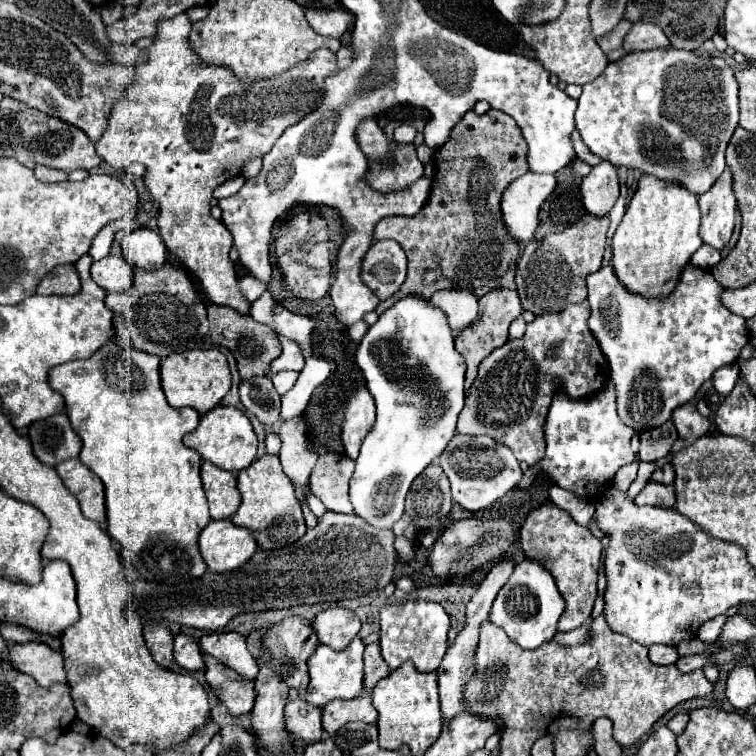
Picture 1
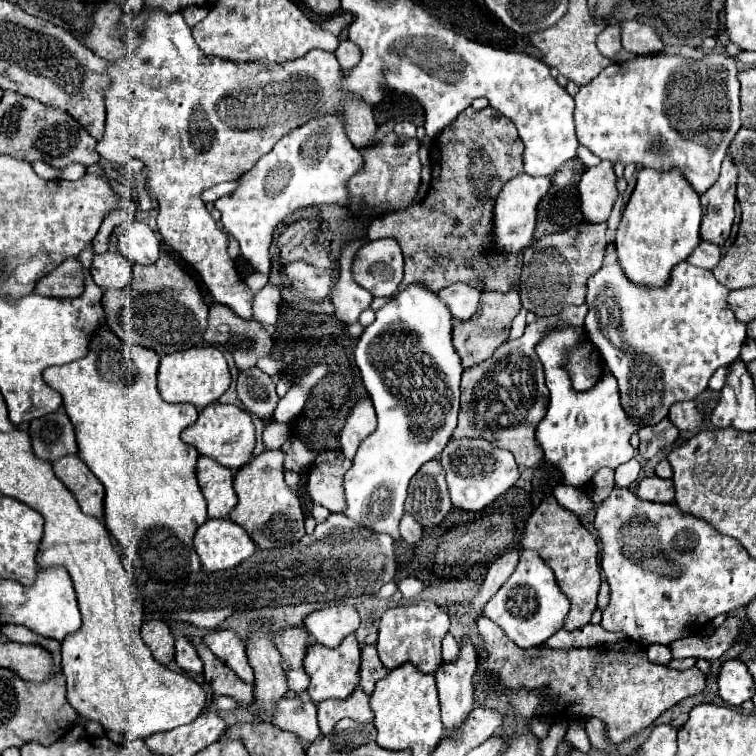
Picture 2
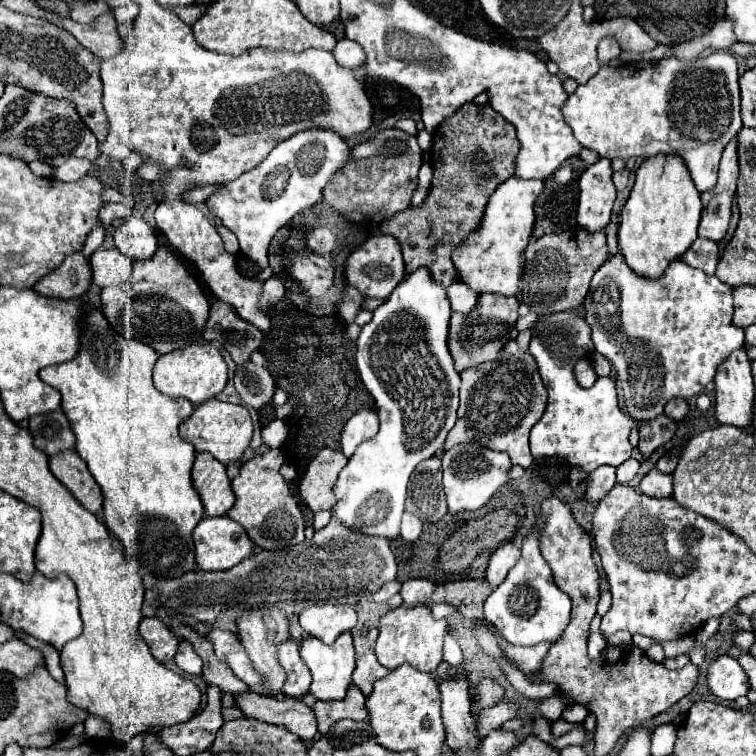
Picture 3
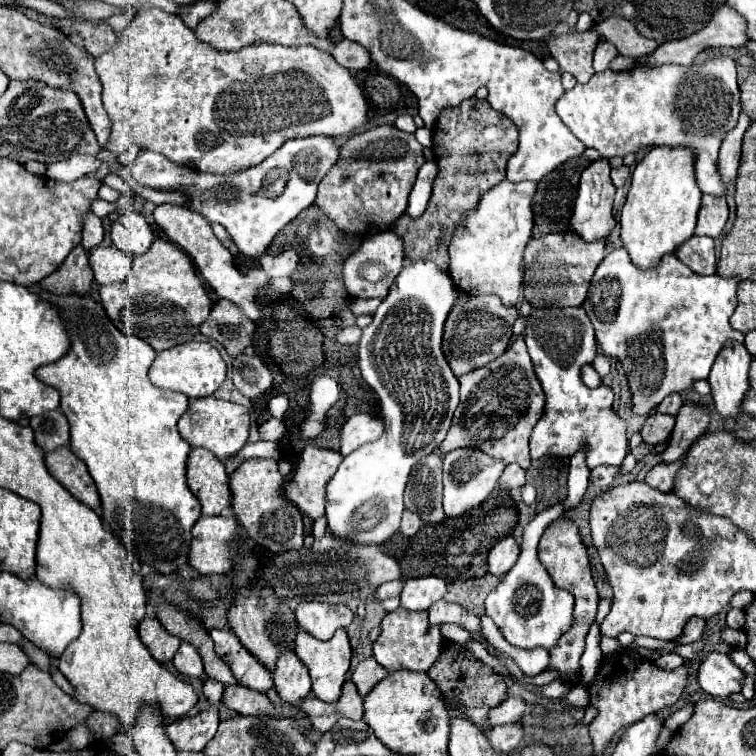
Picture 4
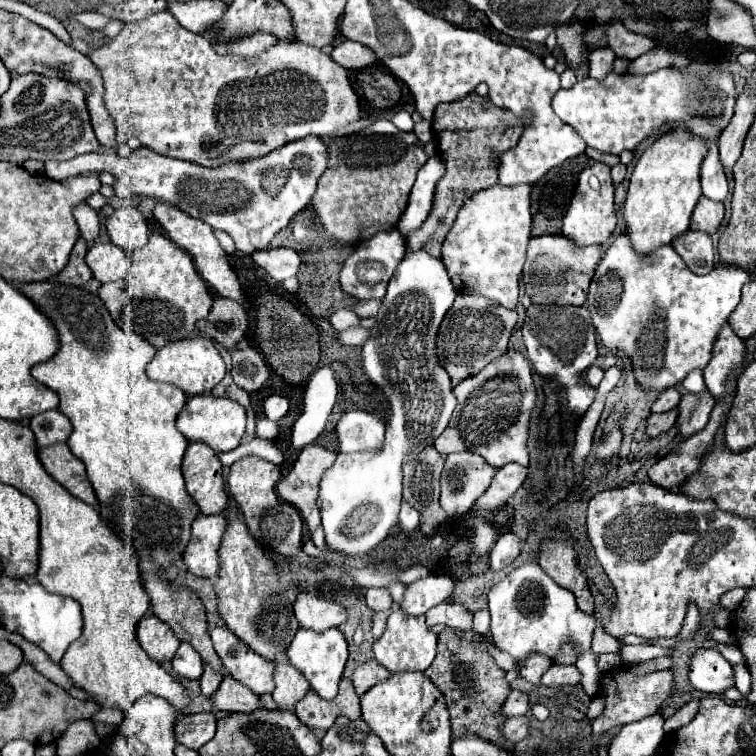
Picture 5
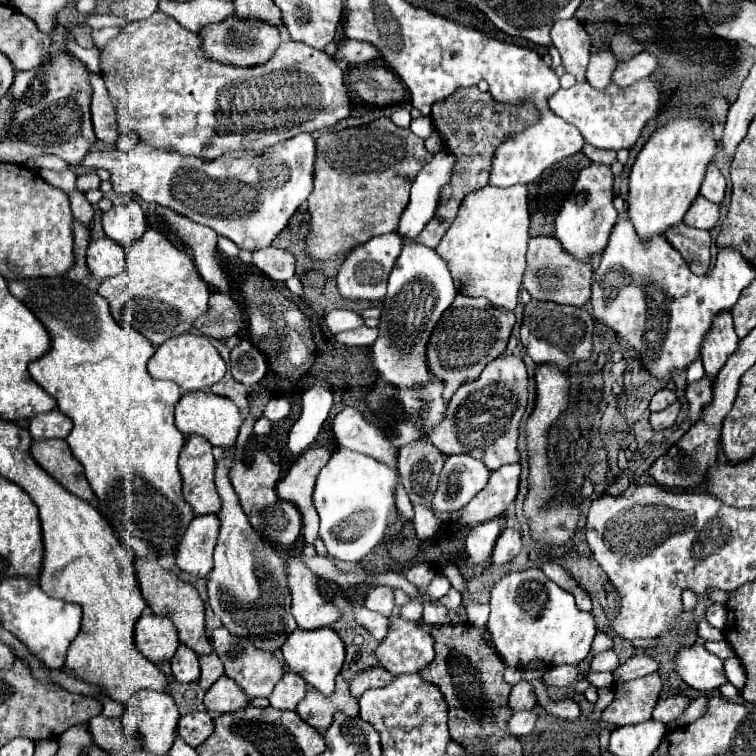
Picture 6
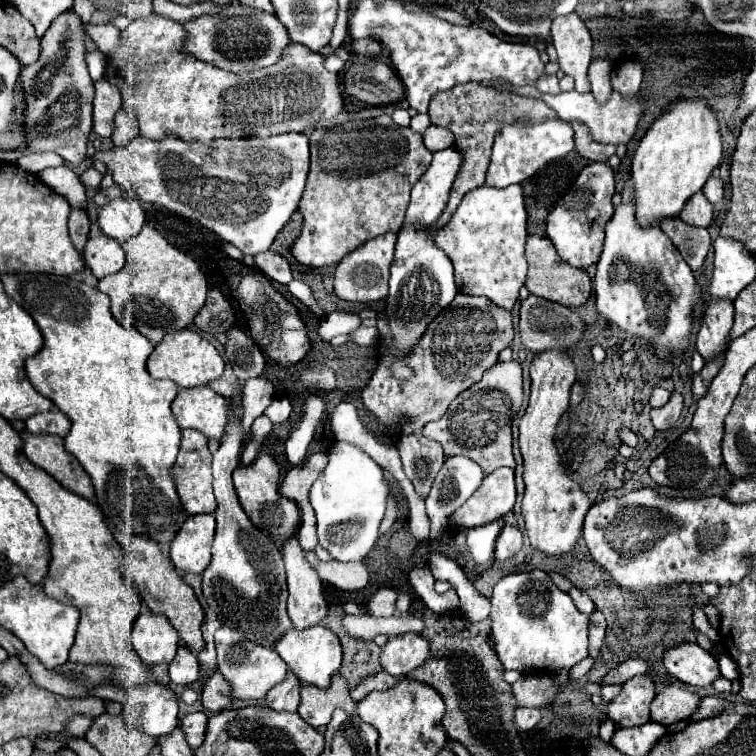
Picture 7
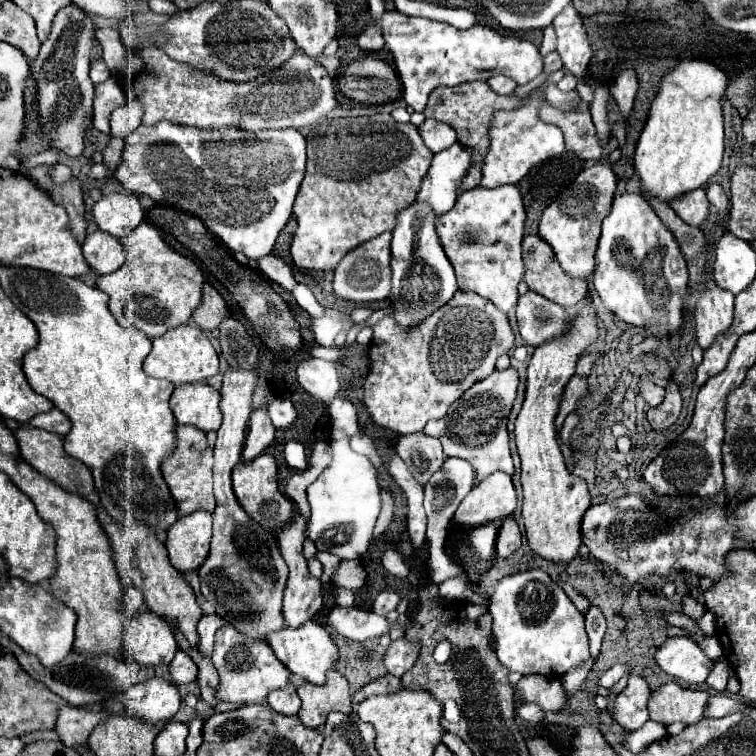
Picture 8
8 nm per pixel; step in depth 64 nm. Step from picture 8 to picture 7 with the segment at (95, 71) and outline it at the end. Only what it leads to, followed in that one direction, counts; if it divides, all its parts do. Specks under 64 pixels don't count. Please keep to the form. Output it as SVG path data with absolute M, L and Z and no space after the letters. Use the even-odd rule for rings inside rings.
M98 50L88 54L88 68L90 68L92 80L104 80L106 78L106 56L102 56L102 52Z

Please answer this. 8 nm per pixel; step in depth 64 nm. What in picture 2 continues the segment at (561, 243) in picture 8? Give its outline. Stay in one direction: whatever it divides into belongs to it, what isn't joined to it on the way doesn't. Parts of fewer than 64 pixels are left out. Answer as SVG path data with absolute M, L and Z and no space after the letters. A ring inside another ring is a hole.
M602 160L598 166L588 168L582 174L578 190L580 190L580 206L584 220L588 224L606 222L618 196L612 164L608 160Z

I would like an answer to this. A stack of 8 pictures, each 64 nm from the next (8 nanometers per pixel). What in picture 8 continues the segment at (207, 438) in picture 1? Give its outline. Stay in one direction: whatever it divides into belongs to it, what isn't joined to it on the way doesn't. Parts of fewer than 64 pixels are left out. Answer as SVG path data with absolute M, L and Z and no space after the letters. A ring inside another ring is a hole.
M182 384L174 388L170 408L178 424L192 424L204 432L218 430L222 412L218 408L220 392L208 384Z

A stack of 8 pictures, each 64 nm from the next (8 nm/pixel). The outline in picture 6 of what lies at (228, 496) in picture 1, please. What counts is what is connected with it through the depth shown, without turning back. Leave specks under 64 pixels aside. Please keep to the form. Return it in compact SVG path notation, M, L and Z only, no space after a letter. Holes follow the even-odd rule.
M186 436L180 452L178 470L182 476L182 496L194 514L216 514L220 498L214 488L212 444L202 436Z

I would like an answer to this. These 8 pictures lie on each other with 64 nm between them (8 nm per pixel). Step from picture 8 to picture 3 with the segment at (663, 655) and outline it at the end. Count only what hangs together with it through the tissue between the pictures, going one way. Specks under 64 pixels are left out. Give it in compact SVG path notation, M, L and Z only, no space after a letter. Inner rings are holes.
M718 656L710 662L706 684L714 696L730 702L744 696L750 688L746 672L732 656Z

